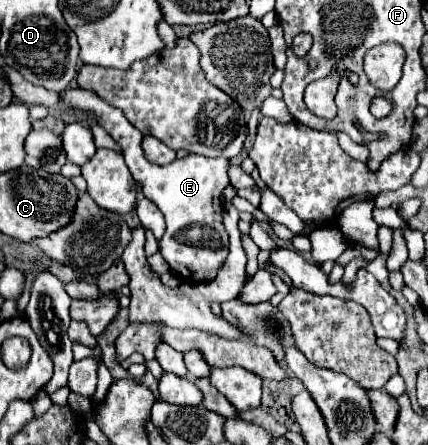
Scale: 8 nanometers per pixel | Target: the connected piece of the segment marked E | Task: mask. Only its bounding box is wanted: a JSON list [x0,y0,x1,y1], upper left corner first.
[62,89,230,283]

